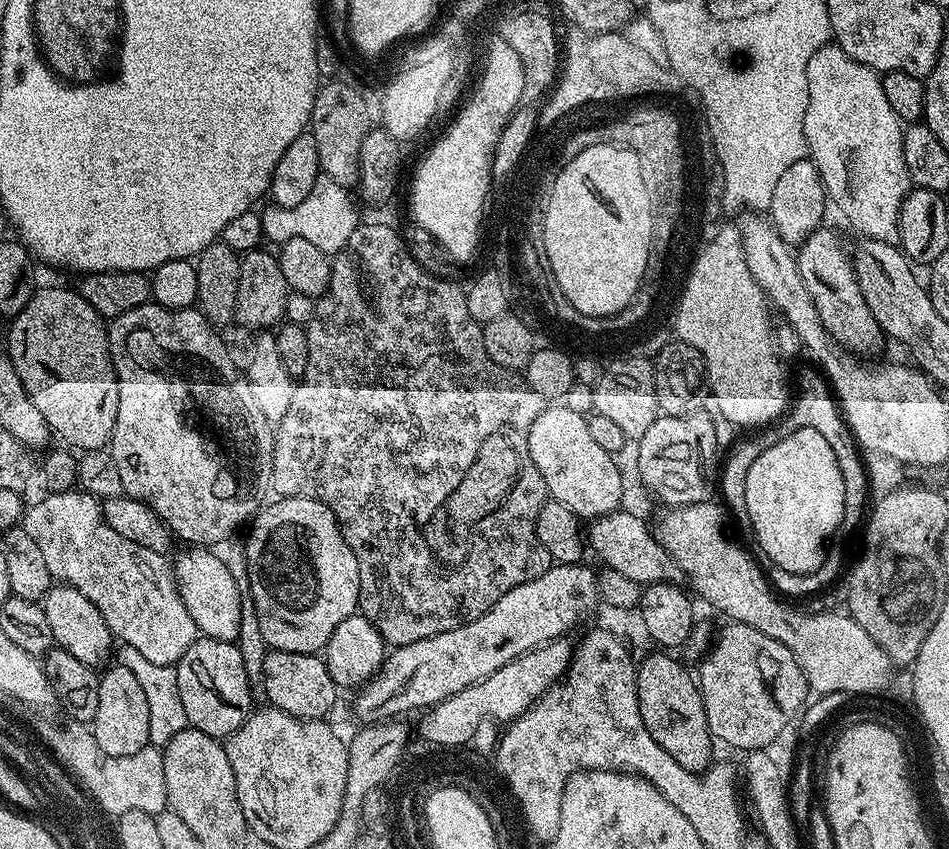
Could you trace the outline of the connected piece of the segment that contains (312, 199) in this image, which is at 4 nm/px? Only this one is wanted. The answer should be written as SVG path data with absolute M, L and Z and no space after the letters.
M322 174L314 182L314 190L310 190L310 195L303 202L298 202L298 206L268 206L268 209L260 212L264 240L273 240L273 245L279 246L290 238L302 238L313 246L318 246L318 250L329 254L342 250L342 246L346 246L346 241L350 239L350 234L354 234L358 223L356 208L348 195L349 189L338 186L338 182Z

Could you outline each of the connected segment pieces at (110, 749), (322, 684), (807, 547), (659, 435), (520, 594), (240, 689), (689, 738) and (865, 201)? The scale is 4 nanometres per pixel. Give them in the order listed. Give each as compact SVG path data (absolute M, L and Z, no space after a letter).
M113 663L103 669L98 686L98 714L90 722L90 731L98 750L111 756L138 754L138 750L149 747L150 711L145 691L134 676L133 671Z
M269 651L265 658L264 682L268 704L299 720L324 720L336 704L336 683L330 678L323 659L316 654Z
M816 428L794 430L758 454L754 466L750 466L750 474L746 474L746 514L747 527L752 527L757 546L772 559L771 563L775 567L806 575L822 566L826 555L824 543L839 530L840 523L846 520L846 509L844 479L838 458L830 442L826 442L826 438L822 438Z
M704 410L688 416L660 415L654 426L640 436L635 448L636 472L640 480L664 506L681 508L713 499L718 488L716 424Z
M553 563L551 568L546 570L538 578L530 582L522 582L514 586L486 614L458 626L454 630L446 630L442 634L434 634L425 640L410 642L393 647L385 655L384 662L381 664L376 675L359 689L360 697L356 700L356 708L360 711L360 720L382 719L387 716L398 714L401 709L408 713L415 713L415 708L427 710L433 704L442 702L458 690L466 690L466 686L477 684L482 678L490 678L494 670L506 666L514 658L534 650L538 646L548 644L551 640L559 640L569 635L568 631L598 604L597 593L597 573L584 568L583 563L579 564L557 564Z
M197 638L174 666L188 724L217 738L233 736L254 711L250 682L237 645L230 640Z
M652 650L648 657L639 661L636 669L636 693L638 694L638 710L642 714L642 722L646 722L646 730L650 730L650 738L691 772L699 773L713 763L712 744L714 738L710 734L710 726L706 722L706 706L702 706L702 694L695 675L692 676L675 660L675 655L664 650Z
M829 42L820 47L814 54L814 58L810 58L810 66L806 66L806 86L808 87L808 105L806 106L806 118L804 119L804 133L806 134L806 142L808 143L808 156L816 164L818 174L824 183L824 191L827 199L831 203L832 200L836 203L837 210L861 232L859 234L861 237L870 240L881 240L887 244L899 245L900 211L902 210L902 202L906 199L910 191L910 181L908 179L908 171L906 170L906 158L902 154L905 125L898 118L898 114L894 114L889 100L886 99L886 90L882 90L881 73L876 72L870 66L866 66L854 58L850 58L850 54L846 54L846 50L842 50L839 44Z

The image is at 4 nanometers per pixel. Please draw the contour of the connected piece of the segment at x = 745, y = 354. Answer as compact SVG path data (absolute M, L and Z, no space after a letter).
M725 226L699 256L700 269L692 276L679 322L684 339L706 353L706 384L711 399L716 399L717 410L730 423L752 428L748 430L771 425L785 415L790 392L788 396L782 357L774 343L774 324L772 328L768 317L770 304L754 274L750 274L750 266L746 266L739 227Z

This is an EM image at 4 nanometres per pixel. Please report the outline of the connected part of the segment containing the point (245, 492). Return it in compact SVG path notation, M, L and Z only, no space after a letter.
M149 302L134 310L126 310L126 314L115 317L107 325L108 349L112 355L112 365L116 371L118 382L118 418L114 426L114 434L110 441L110 451L114 463L118 465L118 474L122 477L124 495L140 500L146 504L168 527L177 541L185 540L188 546L211 546L222 539L231 537L239 524L247 525L252 517L260 511L269 495L272 486L272 442L273 425L262 414L248 385L247 375L236 369L224 340L219 336L211 320L200 311L199 307L164 308L161 304Z

